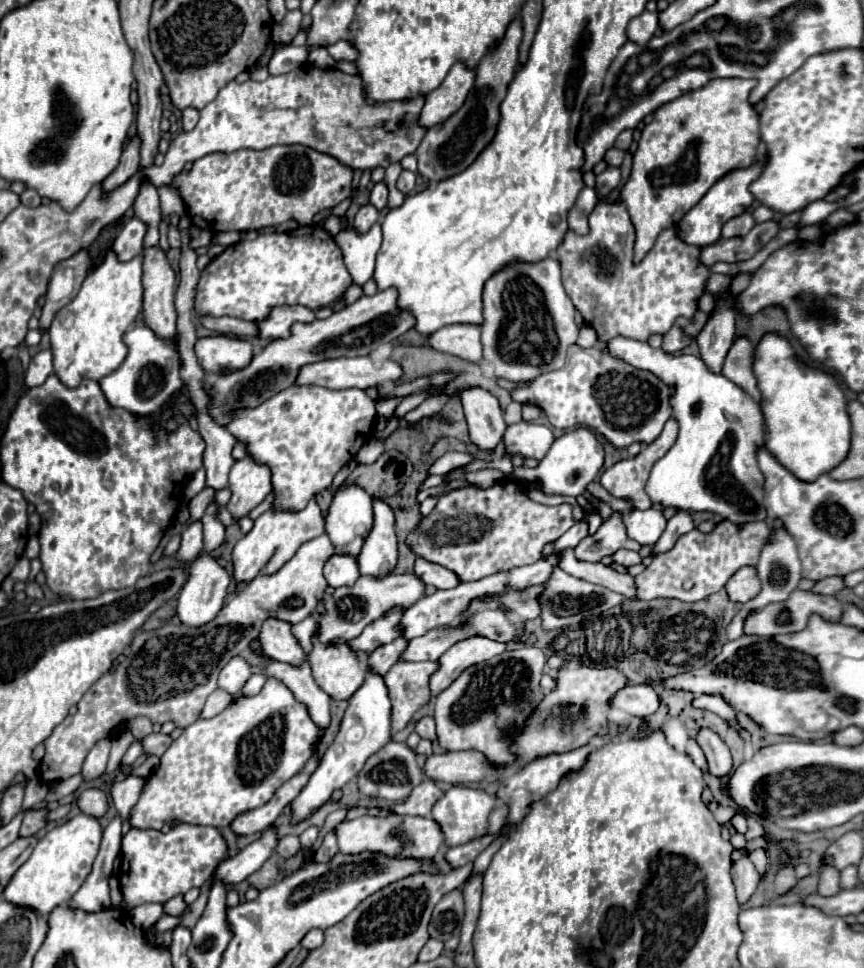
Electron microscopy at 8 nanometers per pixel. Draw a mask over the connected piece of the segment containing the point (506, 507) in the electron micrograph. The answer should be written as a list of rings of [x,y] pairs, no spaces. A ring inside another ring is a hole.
[[[497,482],[489,490],[477,490],[477,488],[463,488],[455,490],[451,494],[445,494],[439,498],[437,506],[429,516],[425,516],[419,526],[407,536],[405,544],[423,560],[439,564],[451,572],[457,574],[459,582],[473,582],[485,576],[491,576],[495,572],[503,572],[517,566],[533,564],[541,558],[541,548],[557,540],[561,534],[565,534],[575,524],[571,516],[571,506],[543,506],[527,498],[523,486],[519,482]]]

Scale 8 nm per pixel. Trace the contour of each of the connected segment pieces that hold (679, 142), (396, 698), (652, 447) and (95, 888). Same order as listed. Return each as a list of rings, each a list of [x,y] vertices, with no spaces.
[[[713,78],[703,88],[685,92],[679,98],[657,108],[651,124],[643,128],[637,152],[633,154],[631,176],[619,190],[619,200],[625,204],[635,228],[635,264],[639,264],[653,248],[659,232],[677,224],[719,178],[731,170],[751,166],[759,146],[759,114],[749,102],[749,92],[755,84],[757,80]]]
[[[399,660],[387,674],[385,684],[393,704],[393,732],[407,726],[411,716],[425,706],[429,696],[429,676],[437,670],[437,662],[405,662]]]
[[[671,418],[665,424],[659,438],[647,444],[639,456],[621,460],[615,466],[607,468],[601,476],[601,484],[617,498],[631,498],[635,508],[639,510],[649,508],[651,500],[649,496],[645,496],[645,480],[649,478],[653,464],[673,446],[675,438],[677,438],[677,422]]]
[[[117,816],[103,834],[101,850],[95,858],[93,870],[77,890],[77,894],[67,902],[71,910],[85,910],[85,912],[99,912],[111,906],[109,900],[109,878],[113,872],[113,862],[121,850],[121,818]]]

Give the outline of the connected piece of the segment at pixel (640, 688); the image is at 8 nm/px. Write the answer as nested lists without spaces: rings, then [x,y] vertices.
[[[633,684],[633,686],[621,688],[609,700],[609,704],[611,704],[611,708],[621,708],[635,716],[649,716],[659,708],[659,696],[649,686]]]

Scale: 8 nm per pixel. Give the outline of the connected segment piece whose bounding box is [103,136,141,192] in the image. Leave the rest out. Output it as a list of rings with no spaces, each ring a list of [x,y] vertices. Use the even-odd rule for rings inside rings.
[[[133,136],[127,142],[125,150],[123,150],[123,156],[119,160],[119,166],[103,180],[103,190],[105,192],[111,192],[113,188],[121,186],[125,180],[129,180],[129,176],[133,176],[133,172],[137,172],[139,162],[141,162],[139,150],[141,150],[141,140],[137,136]]]

